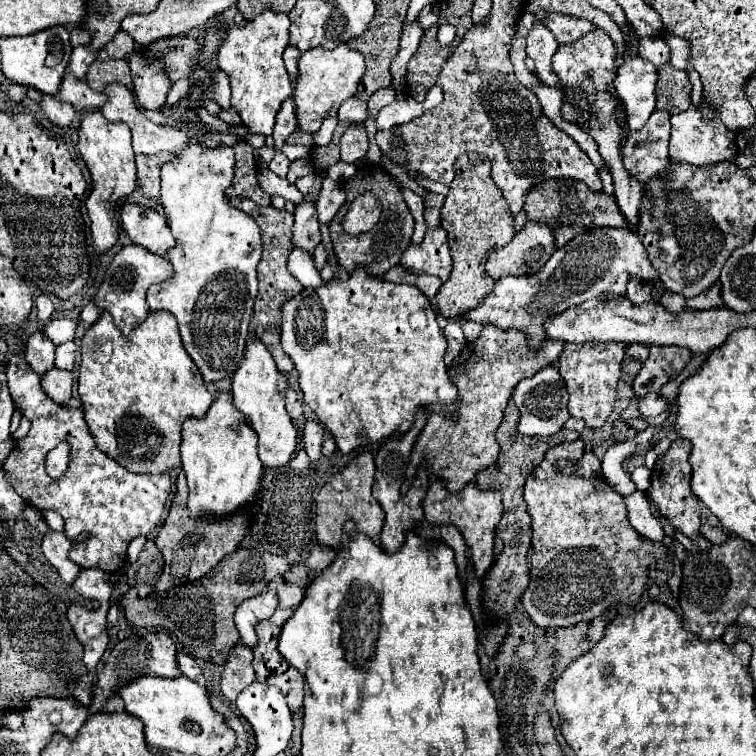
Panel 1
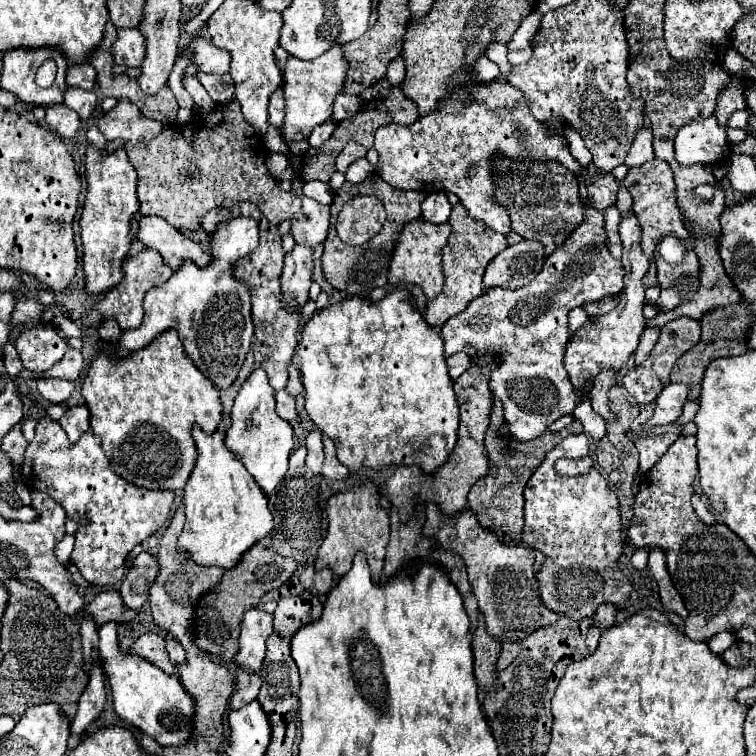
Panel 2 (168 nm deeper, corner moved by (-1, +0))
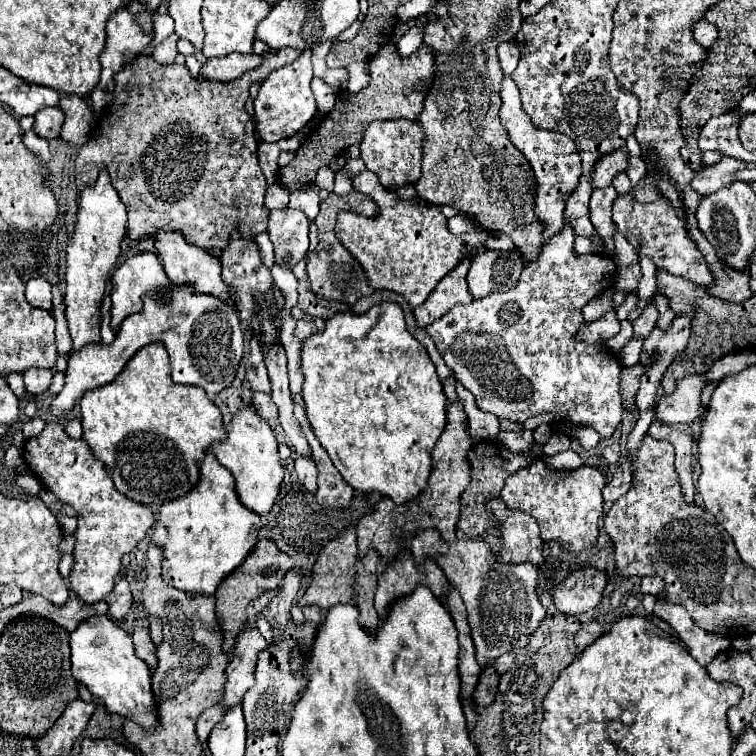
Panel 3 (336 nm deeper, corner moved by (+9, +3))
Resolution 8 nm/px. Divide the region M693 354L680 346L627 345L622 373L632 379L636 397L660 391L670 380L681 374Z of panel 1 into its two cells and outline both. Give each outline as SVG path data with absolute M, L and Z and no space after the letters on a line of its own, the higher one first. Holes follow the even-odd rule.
M630 344L627 345L626 353L622 363L622 373L628 374L631 379L641 370L645 360L650 354L650 346L646 344Z
M651 346L647 360L632 379L636 397L660 391L670 380L681 374L691 357L692 352L680 346Z

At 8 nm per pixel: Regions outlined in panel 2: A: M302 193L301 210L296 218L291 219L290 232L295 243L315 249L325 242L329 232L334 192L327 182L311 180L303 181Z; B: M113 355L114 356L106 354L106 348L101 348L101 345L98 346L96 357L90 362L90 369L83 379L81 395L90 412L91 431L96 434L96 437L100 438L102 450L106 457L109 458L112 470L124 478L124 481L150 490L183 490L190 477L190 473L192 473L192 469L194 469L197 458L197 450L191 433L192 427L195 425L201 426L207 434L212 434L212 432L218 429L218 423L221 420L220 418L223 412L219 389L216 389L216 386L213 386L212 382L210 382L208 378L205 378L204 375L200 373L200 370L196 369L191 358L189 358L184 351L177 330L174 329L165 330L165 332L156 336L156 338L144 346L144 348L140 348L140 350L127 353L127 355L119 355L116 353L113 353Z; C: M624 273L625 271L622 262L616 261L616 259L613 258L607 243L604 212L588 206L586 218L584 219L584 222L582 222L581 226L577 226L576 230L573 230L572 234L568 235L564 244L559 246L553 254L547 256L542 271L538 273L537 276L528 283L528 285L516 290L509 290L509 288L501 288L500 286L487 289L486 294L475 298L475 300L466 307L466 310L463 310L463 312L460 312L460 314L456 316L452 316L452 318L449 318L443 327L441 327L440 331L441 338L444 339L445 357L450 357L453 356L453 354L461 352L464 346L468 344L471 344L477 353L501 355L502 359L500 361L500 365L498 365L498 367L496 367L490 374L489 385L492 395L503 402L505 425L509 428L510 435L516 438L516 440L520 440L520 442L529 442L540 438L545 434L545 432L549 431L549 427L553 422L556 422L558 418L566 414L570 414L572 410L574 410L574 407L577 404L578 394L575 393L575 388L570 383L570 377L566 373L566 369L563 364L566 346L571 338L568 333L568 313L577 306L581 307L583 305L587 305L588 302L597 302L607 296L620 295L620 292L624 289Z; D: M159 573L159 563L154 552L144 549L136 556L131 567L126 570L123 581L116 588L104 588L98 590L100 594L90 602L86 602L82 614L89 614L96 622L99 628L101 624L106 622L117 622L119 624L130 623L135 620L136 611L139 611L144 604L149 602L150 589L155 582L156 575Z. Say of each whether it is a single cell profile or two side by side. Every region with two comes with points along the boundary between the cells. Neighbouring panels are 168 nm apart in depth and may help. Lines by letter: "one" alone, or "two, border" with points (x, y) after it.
A: two, border (303, 195), (317, 201), (330, 205)
B: one
C: one
D: two, border (118, 587), (123, 603), (135, 612)

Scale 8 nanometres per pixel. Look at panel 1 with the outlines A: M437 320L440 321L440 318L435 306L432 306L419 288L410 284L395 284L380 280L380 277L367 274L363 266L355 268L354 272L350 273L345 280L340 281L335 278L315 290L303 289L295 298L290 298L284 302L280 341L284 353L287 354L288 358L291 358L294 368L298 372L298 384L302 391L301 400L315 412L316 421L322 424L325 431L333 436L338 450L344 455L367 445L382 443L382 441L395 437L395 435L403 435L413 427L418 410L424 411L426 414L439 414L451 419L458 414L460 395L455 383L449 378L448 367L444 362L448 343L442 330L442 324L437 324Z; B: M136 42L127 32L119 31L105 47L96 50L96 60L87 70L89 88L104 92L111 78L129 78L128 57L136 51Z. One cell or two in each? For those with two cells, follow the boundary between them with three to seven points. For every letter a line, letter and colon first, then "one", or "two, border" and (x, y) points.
A: one
B: two, border (96, 59), (124, 58), (126, 60)

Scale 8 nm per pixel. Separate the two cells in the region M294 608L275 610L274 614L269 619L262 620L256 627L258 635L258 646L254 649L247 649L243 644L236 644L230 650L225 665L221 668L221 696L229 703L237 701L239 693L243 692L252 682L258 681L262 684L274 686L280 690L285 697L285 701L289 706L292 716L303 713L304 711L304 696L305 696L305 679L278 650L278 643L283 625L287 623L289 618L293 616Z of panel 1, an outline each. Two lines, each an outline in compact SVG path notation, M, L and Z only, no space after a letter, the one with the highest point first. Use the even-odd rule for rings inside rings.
M278 608L269 619L259 622L258 627L256 627L258 646L252 649L254 656L253 669L255 669L256 681L262 682L265 685L274 686L280 690L285 697L292 716L303 713L304 711L305 679L303 679L303 675L295 667L283 658L283 655L278 650L278 643L283 625L293 616L294 612L294 608Z
M238 643L230 650L220 670L221 696L229 703L237 701L239 693L256 681L253 658L252 649L247 649L243 644Z

